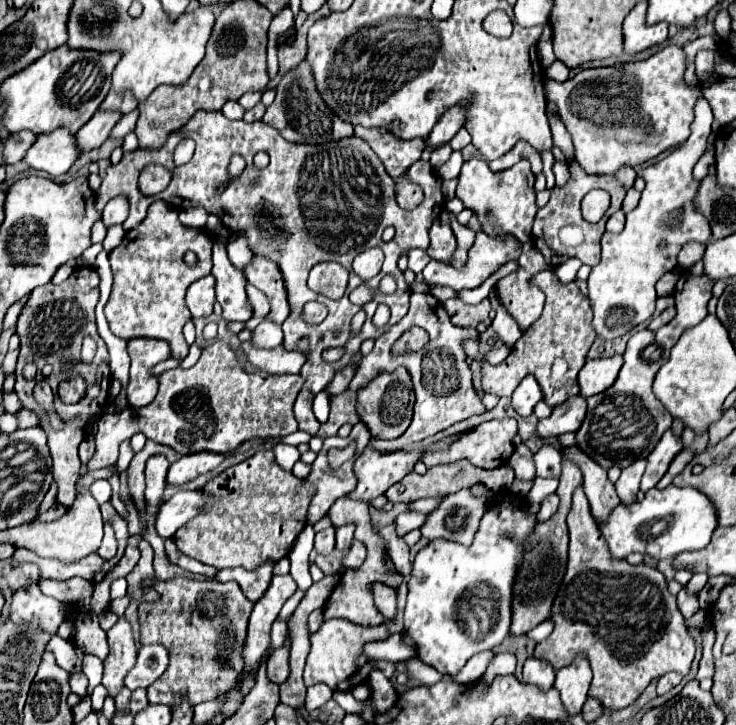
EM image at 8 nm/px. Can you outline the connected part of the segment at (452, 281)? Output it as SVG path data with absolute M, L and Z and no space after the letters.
M476 215L472 216L467 226L477 232L475 243L473 243L473 255L469 255L467 265L465 265L463 269L455 269L453 265L447 265L447 263L429 261L427 267L421 271L421 273L423 273L423 279L425 279L429 285L445 285L445 287L451 287L451 289L455 289L455 291L475 289L475 287L479 287L485 279L489 279L493 273L497 273L497 270L502 265L511 260L518 259L520 256L522 244L512 235L500 235L499 237L491 238L489 235L481 233L481 226Z

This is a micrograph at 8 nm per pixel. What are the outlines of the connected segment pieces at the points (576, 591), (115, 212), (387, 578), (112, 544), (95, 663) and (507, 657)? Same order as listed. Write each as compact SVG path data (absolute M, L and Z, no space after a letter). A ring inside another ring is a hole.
M577 487L573 493L573 505L567 515L567 527L571 539L569 563L567 573L563 577L563 585L555 597L555 605L551 611L555 629L545 641L535 647L535 657L549 661L557 671L563 665L571 663L571 655L585 653L593 671L591 697L599 699L607 709L629 707L659 675L677 671L687 677L695 655L695 639L687 631L685 619L677 609L675 595L667 591L667 581L663 573L645 563L629 565L625 559L615 559L609 553L607 543L603 541L603 535L591 517L589 501L583 493L583 487ZM615 605L627 605L627 617L673 617L675 621L659 633L659 639L655 643L647 639L645 645L637 647L633 655L623 657L619 655L615 643L615 617L619 617Z
M117 195L117 197L113 197L105 205L103 215L101 215L101 221L105 223L105 227L121 225L127 219L127 213L129 213L129 201L127 201L127 197L125 195Z
M343 497L341 501L335 501L333 509L329 511L331 515L331 521L335 525L343 525L343 521L355 521L357 523L357 531L355 531L355 539L361 541L365 547L367 547L367 557L363 561L363 565L359 569L347 569L339 583L335 585L333 593L329 595L329 599L325 601L323 605L323 621L327 619L347 619L351 623L357 623L357 625L365 625L365 627L375 627L375 625L381 625L383 623L383 615L377 611L375 603L373 603L373 593L371 593L371 587L375 583L383 583L387 587L393 587L397 589L401 583L403 583L403 575L397 571L397 569L391 569L387 563L385 563L385 553L387 553L387 543L383 537L379 537L373 527L371 527L371 515L369 515L369 505L363 503L363 501L353 501L353 499L347 499Z
M105 521L103 527L105 527L105 535L103 535L101 547L97 549L97 555L101 555L102 558L109 560L117 553L117 540L115 538L115 533L113 533L113 527L111 527L109 521Z
M85 655L83 657L83 673L89 681L87 685L87 693L85 695L91 695L93 689L101 683L101 675L103 675L103 661L97 659L97 657L91 657L91 655Z
M499 653L493 657L493 661L487 665L483 681L491 683L497 675L511 675L515 671L515 655L513 653Z

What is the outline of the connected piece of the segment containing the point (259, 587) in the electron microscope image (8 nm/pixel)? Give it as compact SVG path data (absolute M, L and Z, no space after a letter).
M267 563L267 565L261 565L259 569L255 571L247 571L247 569L239 569L239 567L233 567L233 569L221 569L217 571L213 577L209 579L215 579L219 583L227 583L227 581L237 581L239 587L243 589L243 593L255 603L259 601L259 597L267 591L267 585L273 577L273 565Z

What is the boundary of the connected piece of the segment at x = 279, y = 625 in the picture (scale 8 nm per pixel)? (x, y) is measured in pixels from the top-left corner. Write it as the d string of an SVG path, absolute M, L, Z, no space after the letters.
M277 619L277 621L273 623L273 631L271 631L271 647L275 649L277 645L283 645L285 635L287 635L287 623L281 621L281 619Z

